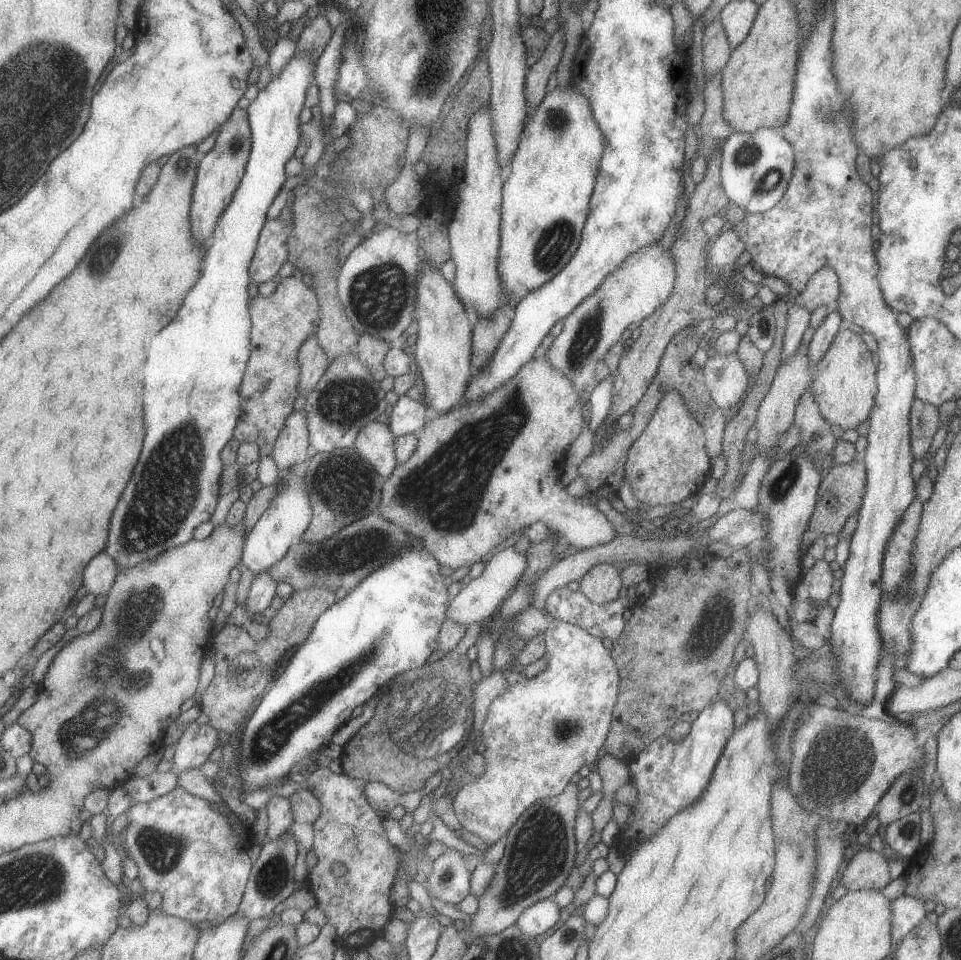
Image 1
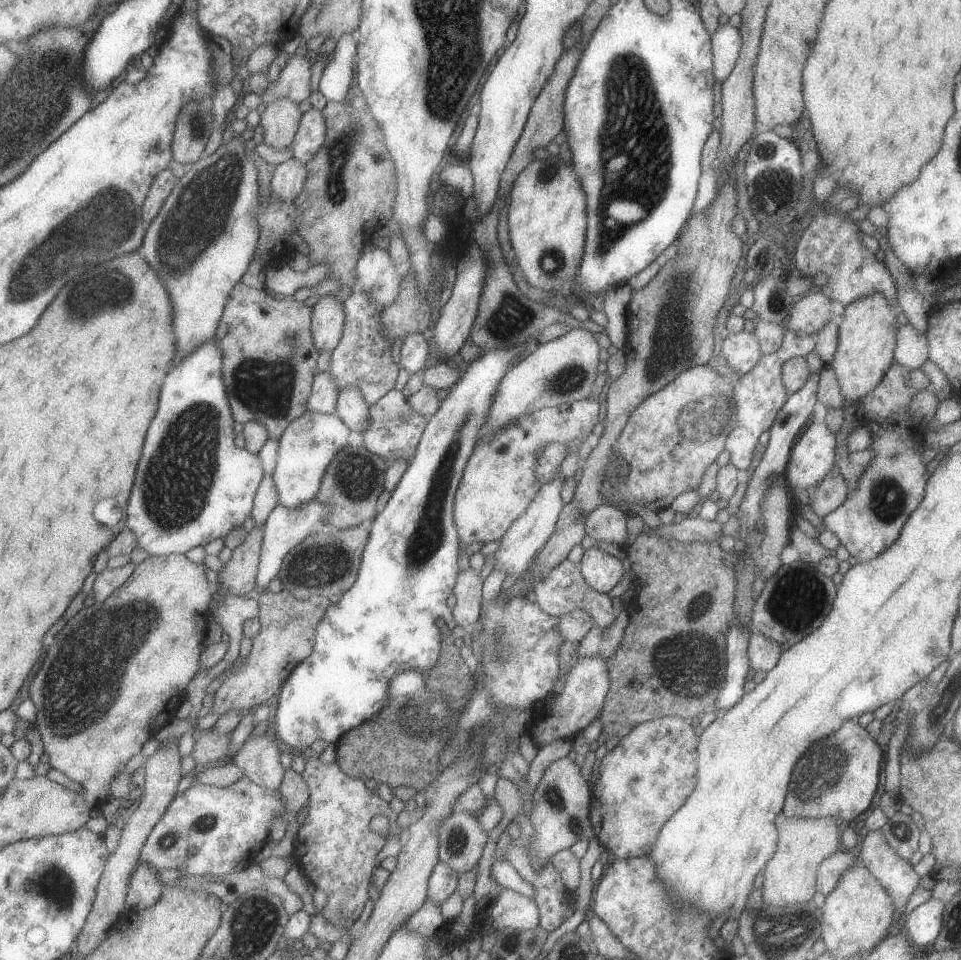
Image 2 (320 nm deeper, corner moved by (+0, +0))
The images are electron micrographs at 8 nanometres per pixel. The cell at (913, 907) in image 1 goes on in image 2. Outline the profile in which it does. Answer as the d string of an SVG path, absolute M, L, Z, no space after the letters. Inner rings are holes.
M881 829L868 831L862 842L860 858L891 894L896 911L902 914L920 882L913 866L892 850Z

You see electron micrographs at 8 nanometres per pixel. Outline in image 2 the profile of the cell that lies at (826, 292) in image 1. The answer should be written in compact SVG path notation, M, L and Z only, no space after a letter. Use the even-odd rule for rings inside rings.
M820 289L802 295L790 313L788 330L816 336L829 323L830 303Z

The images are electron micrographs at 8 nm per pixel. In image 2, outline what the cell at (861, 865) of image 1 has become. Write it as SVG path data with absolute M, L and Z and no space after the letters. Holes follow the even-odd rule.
M836 851L832 856L825 858L820 863L817 872L817 881L815 890L820 894L828 896L839 881L841 872L857 863L858 858L855 858L850 852Z

